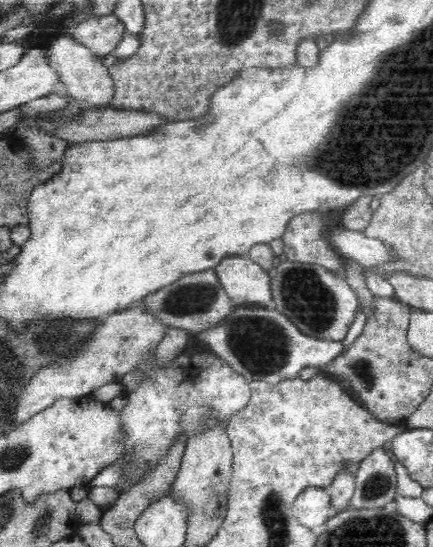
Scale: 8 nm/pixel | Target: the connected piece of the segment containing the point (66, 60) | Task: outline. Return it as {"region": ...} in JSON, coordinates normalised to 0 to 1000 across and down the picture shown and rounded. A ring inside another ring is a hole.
{"region":[[[143,60],[106,88],[106,102],[134,144],[152,157],[155,172],[176,185],[194,186],[210,197],[236,197],[254,192],[263,176],[263,152],[252,128],[236,117],[236,106],[219,101],[199,82],[171,73],[166,62]]]}

